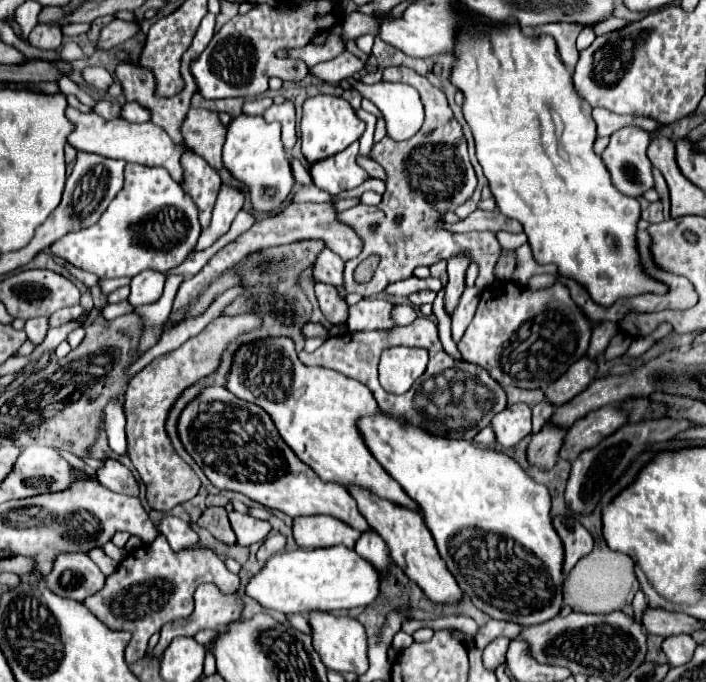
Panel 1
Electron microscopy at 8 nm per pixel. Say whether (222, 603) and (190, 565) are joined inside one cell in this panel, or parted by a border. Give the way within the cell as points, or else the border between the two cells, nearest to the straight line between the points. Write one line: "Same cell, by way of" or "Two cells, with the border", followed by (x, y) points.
Two cells, with the border (160, 633), (161, 628), (165, 624), (190, 616), (193, 609), (194, 593), (200, 585), (213, 583), (224, 593), (236, 592)

